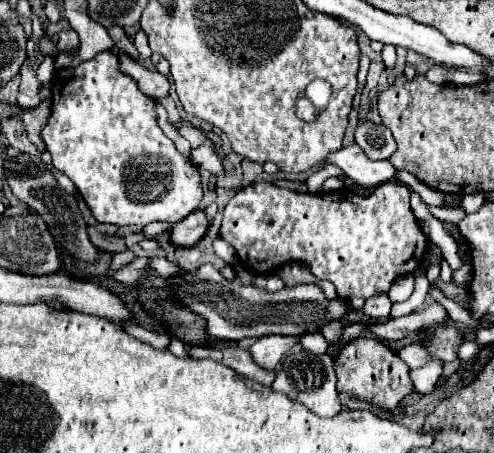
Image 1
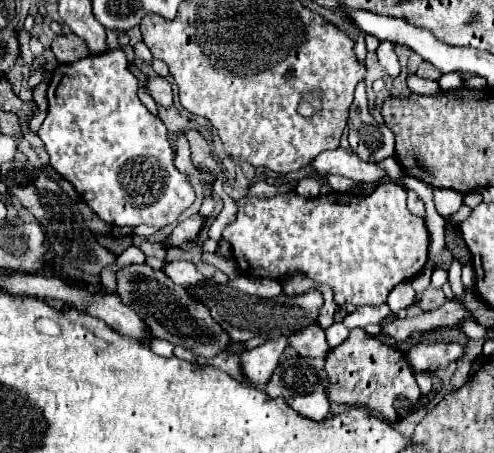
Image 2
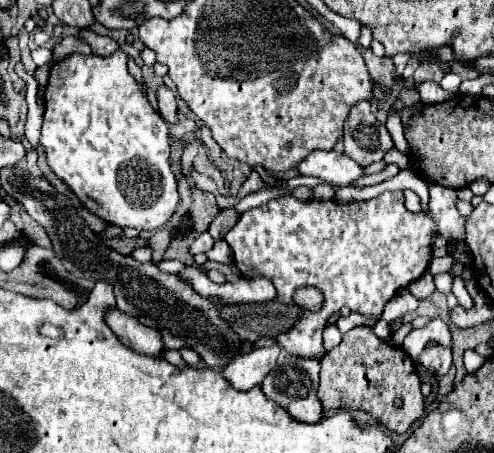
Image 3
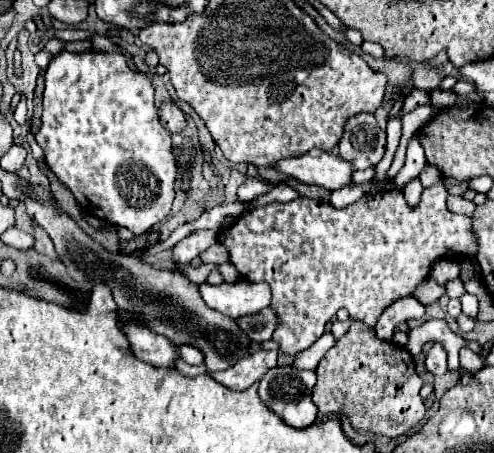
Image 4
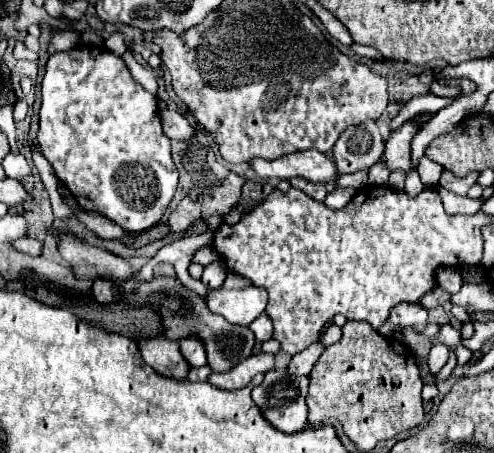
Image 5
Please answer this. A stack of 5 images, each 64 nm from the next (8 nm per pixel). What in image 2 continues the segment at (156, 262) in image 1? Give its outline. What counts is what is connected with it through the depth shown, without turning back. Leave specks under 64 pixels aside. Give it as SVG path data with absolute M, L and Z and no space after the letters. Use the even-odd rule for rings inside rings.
M168 262L162 272L176 284L180 286L188 286L188 284L200 284L206 278L194 268L194 264L190 262Z

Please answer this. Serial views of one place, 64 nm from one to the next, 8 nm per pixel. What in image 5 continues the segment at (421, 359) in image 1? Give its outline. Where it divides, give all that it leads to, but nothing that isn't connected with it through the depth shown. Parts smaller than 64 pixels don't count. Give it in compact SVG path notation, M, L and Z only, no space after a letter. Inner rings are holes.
M434 344L428 356L428 368L432 374L438 374L448 360L448 348L444 344Z

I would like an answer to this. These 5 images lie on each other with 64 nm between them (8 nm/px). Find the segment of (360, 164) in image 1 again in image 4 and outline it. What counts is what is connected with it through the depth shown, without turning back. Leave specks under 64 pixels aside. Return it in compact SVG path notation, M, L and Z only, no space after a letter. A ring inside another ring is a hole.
M312 148L304 156L282 160L274 168L304 184L316 184L328 190L338 190L350 184L354 174L354 168L348 164L348 160L318 148Z

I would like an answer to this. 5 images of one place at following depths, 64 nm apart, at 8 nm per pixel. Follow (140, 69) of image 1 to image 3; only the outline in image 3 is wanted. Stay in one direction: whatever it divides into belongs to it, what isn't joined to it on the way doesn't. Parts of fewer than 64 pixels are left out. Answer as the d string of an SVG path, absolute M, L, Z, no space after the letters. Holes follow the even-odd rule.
M162 84L156 92L158 96L158 110L160 110L160 116L166 120L166 122L176 122L176 116L178 116L178 108L176 108L176 96L174 92Z

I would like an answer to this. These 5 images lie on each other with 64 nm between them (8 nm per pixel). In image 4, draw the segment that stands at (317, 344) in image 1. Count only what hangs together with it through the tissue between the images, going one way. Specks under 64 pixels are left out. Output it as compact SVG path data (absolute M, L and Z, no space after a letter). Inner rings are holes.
M442 182L426 188L422 192L422 200L416 208L410 208L404 200L404 194L402 190L388 190L388 192L380 192L376 196L370 196L370 198L362 198L346 208L334 208L330 202L316 202L316 200L310 200L310 198L298 198L298 200L292 200L292 202L270 202L270 204L264 204L264 206L258 206L254 210L248 210L244 212L236 224L232 224L228 230L220 232L218 240L228 248L230 252L230 262L238 268L238 272L250 280L250 282L266 282L270 284L272 288L272 306L276 308L278 312L278 318L280 318L280 324L272 336L274 342L278 342L280 350L290 354L290 356L296 356L298 352L302 350L308 350L316 340L318 340L322 334L324 334L324 326L326 322L336 316L338 308L346 308L350 312L350 318L354 320L360 320L368 326L374 326L380 318L380 314L384 312L386 306L390 306L394 300L402 298L402 296L410 296L414 292L414 288L430 274L430 268L432 268L432 262L438 260L438 258L444 258L444 256L458 256L458 254L466 254L466 256L476 256L476 240L472 236L472 220L468 216L458 216L454 212L448 210L446 206L446 198L448 198L448 190Z

